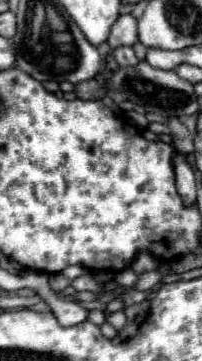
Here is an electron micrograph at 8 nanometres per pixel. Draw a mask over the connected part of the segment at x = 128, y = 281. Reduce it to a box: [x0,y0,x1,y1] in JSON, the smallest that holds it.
[116,268,138,288]

